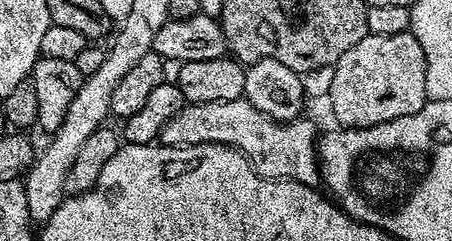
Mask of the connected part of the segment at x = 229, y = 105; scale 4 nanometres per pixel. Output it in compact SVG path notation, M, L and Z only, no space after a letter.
M245 97L240 99L233 99L232 101L224 101L223 103L187 103L186 106L180 109L180 113L176 113L174 117L166 125L164 125L161 132L158 134L157 142L164 147L201 147L203 143L216 143L219 147L233 147L242 152L246 156L246 162L253 165L258 174L264 179L295 179L298 183L303 183L315 189L323 186L323 169L318 161L318 144L316 142L316 134L314 135L314 123L307 117L299 117L293 121L279 121L271 119L260 109L253 107Z

